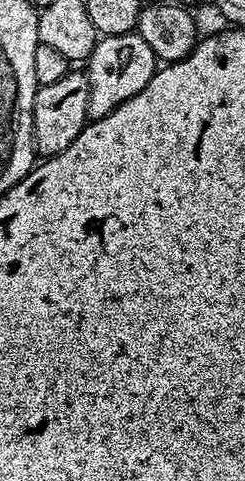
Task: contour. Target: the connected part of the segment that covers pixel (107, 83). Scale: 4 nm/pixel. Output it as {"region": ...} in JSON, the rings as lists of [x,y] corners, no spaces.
{"region":[[[103,35],[92,49],[84,70],[90,82],[90,96],[88,97],[88,113],[90,119],[99,119],[116,105],[124,105],[128,97],[136,97],[144,85],[154,76],[156,60],[152,49],[148,49],[148,41],[144,41],[137,35]]]}

